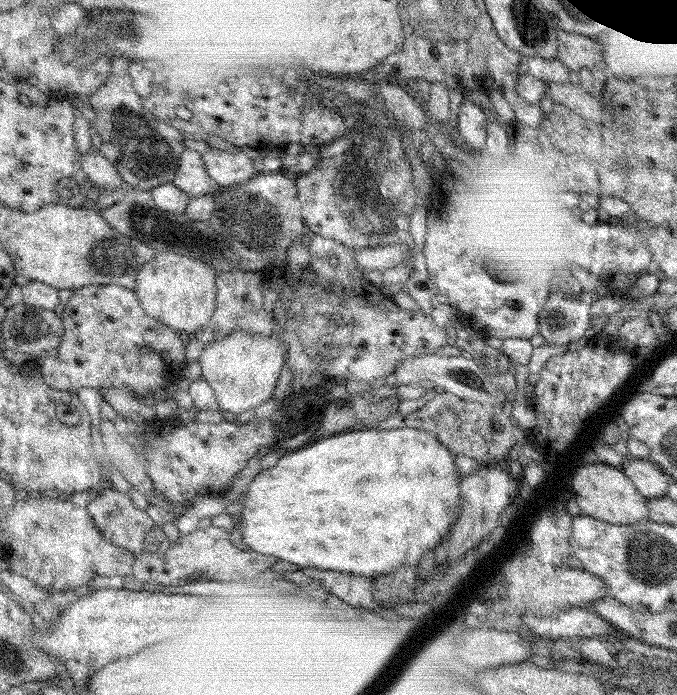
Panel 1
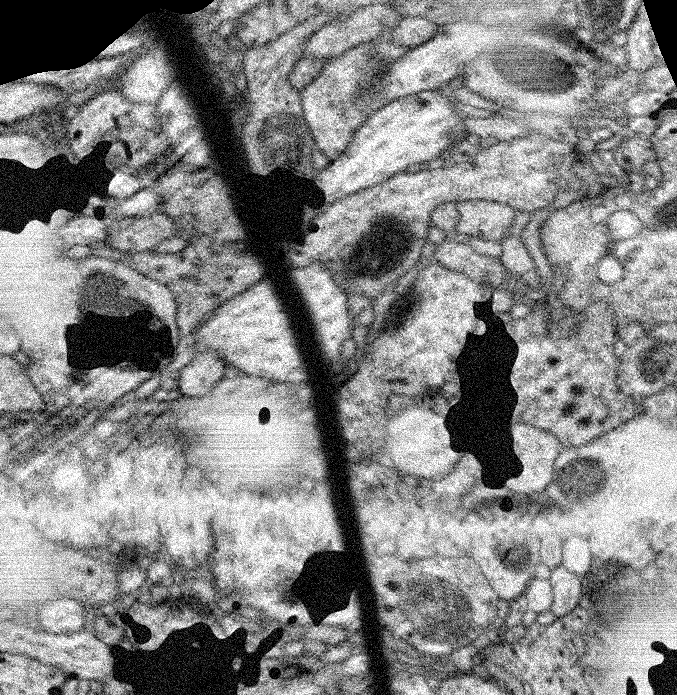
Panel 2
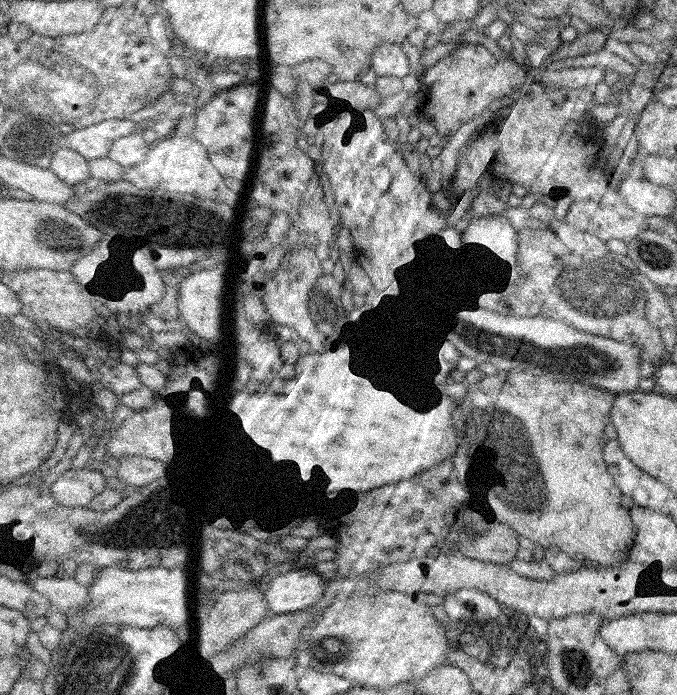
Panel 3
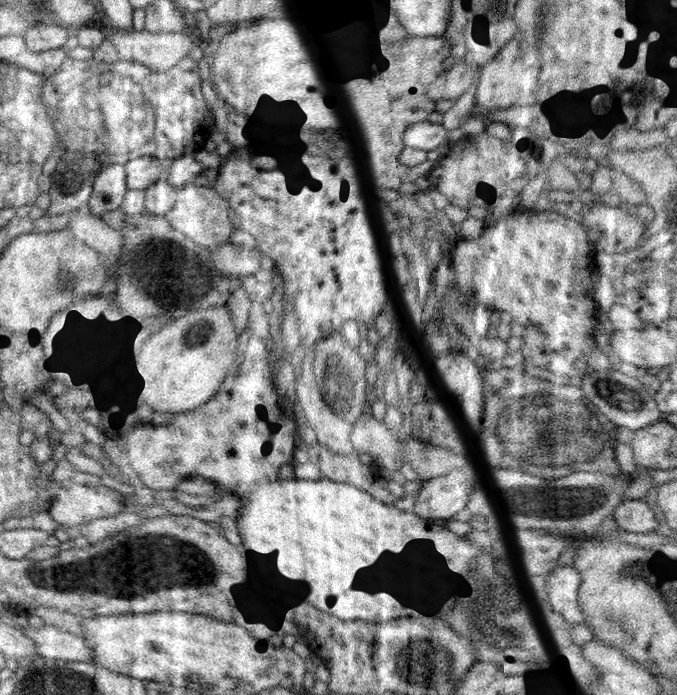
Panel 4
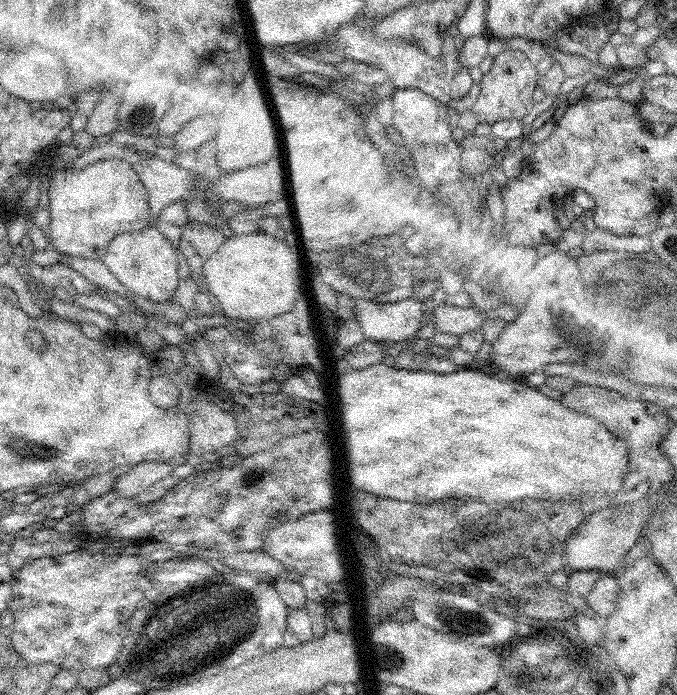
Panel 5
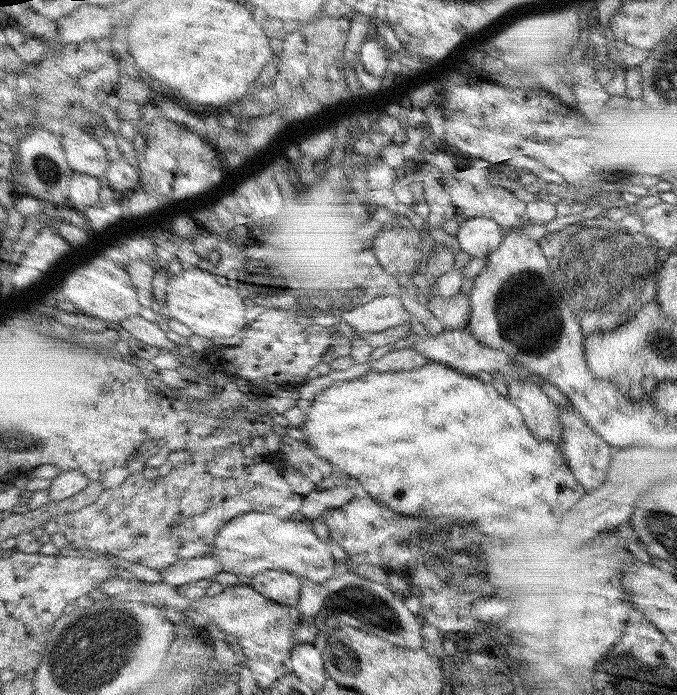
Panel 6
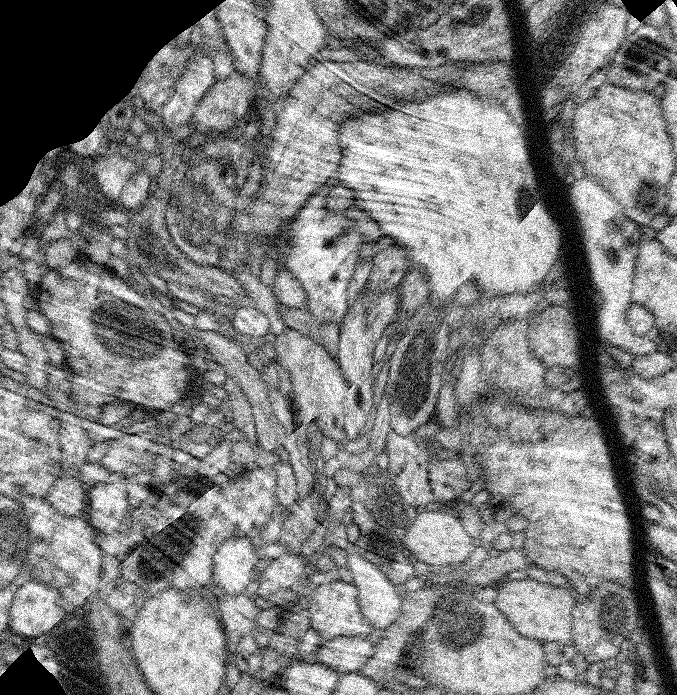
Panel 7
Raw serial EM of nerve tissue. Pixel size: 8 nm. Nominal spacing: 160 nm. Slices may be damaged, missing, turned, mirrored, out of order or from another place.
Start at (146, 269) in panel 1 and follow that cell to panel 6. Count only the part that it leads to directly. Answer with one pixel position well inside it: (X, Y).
(99, 286)

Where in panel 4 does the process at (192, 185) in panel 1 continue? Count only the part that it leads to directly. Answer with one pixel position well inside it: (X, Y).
(141, 172)

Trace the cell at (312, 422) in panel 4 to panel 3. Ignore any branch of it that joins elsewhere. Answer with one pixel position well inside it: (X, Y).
(288, 295)

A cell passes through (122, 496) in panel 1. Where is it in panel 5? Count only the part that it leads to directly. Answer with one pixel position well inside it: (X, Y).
(142, 476)

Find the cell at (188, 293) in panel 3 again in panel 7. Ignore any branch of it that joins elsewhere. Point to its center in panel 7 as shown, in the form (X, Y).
(437, 542)

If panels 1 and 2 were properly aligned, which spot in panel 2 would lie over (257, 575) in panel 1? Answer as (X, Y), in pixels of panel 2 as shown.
(325, 233)

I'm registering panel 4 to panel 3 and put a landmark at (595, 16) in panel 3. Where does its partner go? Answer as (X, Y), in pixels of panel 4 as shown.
(604, 148)

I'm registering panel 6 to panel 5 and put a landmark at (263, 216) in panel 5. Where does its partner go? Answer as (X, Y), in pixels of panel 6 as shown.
(206, 246)

